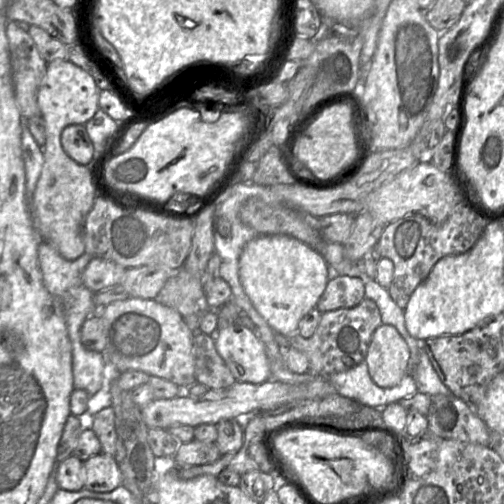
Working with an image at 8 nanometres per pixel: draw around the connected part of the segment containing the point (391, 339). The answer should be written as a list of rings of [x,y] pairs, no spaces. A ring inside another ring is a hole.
[[[390,325],[379,326],[365,358],[373,382],[381,388],[396,386],[409,372],[409,359],[409,348],[399,332]]]

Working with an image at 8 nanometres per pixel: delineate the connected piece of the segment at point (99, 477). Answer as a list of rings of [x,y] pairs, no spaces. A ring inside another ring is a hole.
[[[99,453],[83,462],[84,488],[93,492],[111,492],[122,483],[122,474],[114,456]]]

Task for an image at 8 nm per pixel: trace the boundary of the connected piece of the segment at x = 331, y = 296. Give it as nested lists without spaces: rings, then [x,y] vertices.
[[[332,274],[316,308],[325,313],[357,306],[365,298],[365,281],[364,277]]]

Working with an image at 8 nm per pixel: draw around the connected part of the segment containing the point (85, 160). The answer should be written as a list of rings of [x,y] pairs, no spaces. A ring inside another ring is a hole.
[[[85,124],[66,126],[60,136],[66,154],[78,164],[87,165],[93,158],[94,147]]]

